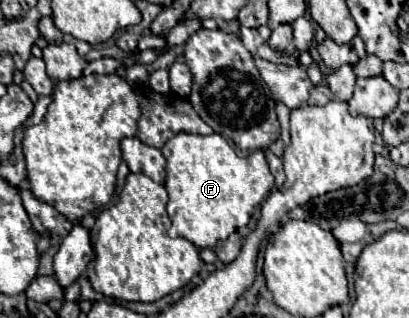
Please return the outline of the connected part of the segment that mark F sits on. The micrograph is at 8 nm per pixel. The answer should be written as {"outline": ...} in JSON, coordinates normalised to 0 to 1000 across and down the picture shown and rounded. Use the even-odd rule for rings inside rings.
{"outline":[[[433,418],[394,462],[394,481],[408,506],[408,670],[423,695],[423,720],[438,745],[467,758],[487,783],[521,783],[531,758],[545,758],[579,720],[599,714],[619,657],[638,645],[667,588],[667,550],[643,475],[584,494],[579,475],[531,418]]]}

